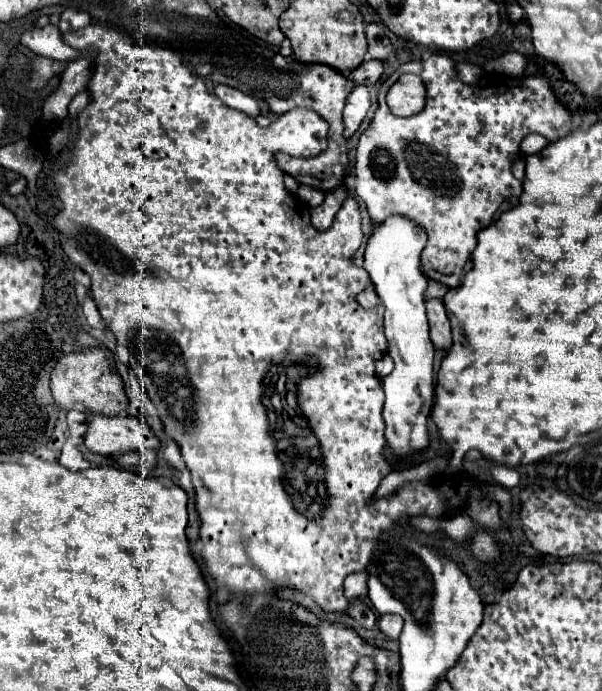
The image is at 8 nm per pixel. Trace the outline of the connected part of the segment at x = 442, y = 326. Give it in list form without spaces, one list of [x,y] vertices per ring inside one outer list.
[[[439,299],[427,301],[427,319],[429,319],[429,337],[435,349],[449,349],[451,347],[451,327],[445,313],[445,305]]]

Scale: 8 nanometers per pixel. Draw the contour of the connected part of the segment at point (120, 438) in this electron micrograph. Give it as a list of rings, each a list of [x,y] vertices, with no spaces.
[[[91,415],[85,445],[93,453],[115,457],[129,451],[159,449],[159,437],[139,417],[103,417]]]

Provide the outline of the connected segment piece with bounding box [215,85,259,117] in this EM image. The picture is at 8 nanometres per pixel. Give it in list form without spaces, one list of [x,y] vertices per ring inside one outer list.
[[[217,85],[217,87],[215,87],[215,95],[217,95],[227,107],[231,107],[231,109],[237,109],[237,111],[249,115],[249,117],[257,117],[257,115],[259,115],[259,105],[257,105],[257,101],[255,101],[253,97],[245,95],[243,91],[239,91],[239,89],[231,89],[231,87],[227,87],[227,85]]]

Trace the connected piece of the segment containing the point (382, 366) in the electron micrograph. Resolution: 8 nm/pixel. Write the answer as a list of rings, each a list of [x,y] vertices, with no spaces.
[[[389,355],[381,357],[379,361],[375,361],[375,373],[377,373],[377,377],[379,377],[379,379],[387,377],[387,375],[391,373],[391,369],[393,369],[393,361],[391,361],[391,357],[389,357]]]

